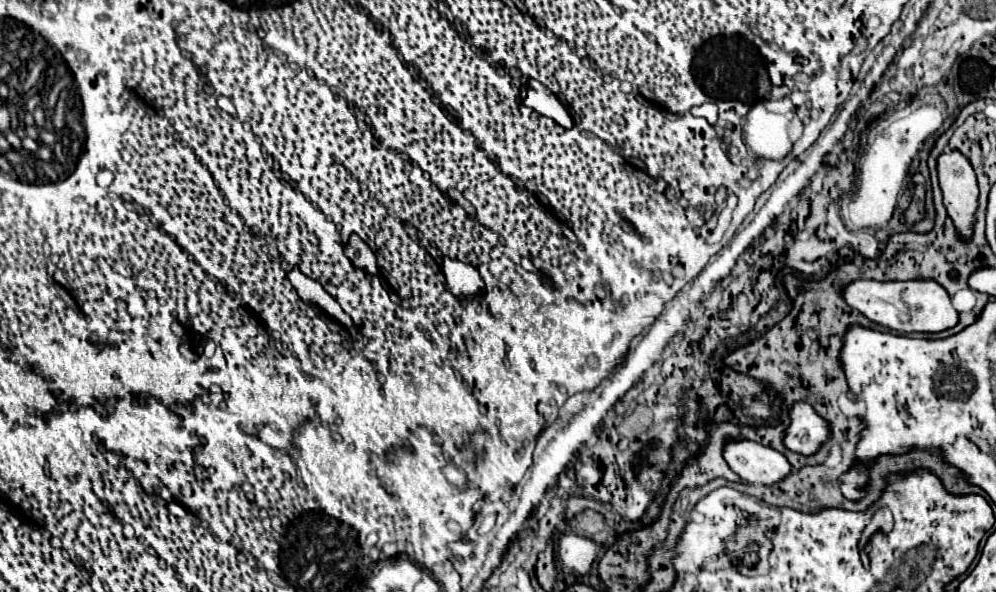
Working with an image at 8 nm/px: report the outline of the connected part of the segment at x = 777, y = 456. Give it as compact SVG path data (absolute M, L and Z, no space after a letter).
M746 439L728 443L724 459L734 473L754 485L774 485L792 475L792 465L782 453Z

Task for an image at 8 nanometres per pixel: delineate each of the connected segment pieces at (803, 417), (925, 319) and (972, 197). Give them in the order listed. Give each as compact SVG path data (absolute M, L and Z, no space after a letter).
M794 403L790 411L790 427L786 431L786 447L798 455L810 457L830 439L830 425L808 403Z
M854 281L844 289L844 299L866 319L900 333L940 333L958 323L950 295L936 281Z
M946 151L938 157L938 179L944 207L956 225L958 237L970 241L978 209L978 185L972 165L960 151Z

